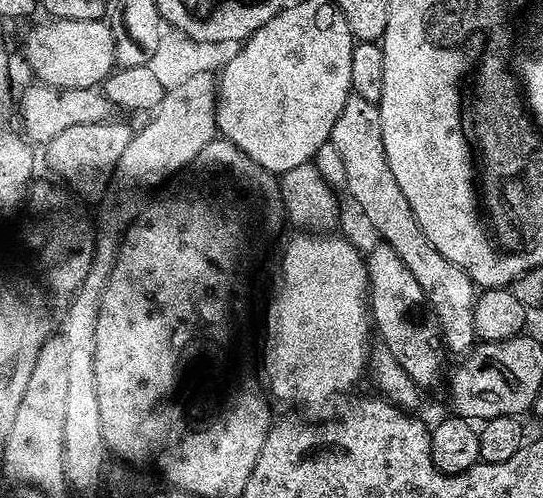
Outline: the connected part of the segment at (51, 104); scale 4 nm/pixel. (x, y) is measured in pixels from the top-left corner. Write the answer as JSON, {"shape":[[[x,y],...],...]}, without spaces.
{"shape":[[[31,81],[31,84],[23,91],[23,96],[17,99],[17,115],[21,120],[22,130],[28,140],[35,145],[45,145],[48,140],[61,133],[64,129],[69,129],[69,125],[81,125],[89,121],[101,121],[110,119],[113,115],[113,105],[109,97],[99,87],[54,87],[48,83]]]}

